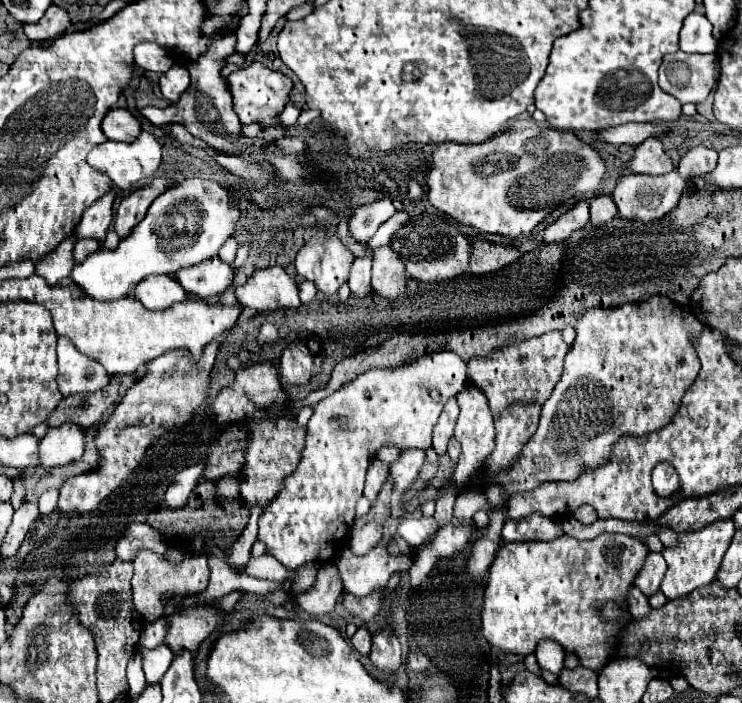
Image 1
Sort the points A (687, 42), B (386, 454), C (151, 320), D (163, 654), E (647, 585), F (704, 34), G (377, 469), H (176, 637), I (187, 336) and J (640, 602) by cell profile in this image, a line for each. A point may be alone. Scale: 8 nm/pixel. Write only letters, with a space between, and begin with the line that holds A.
A F
B
C I
D
E
G
H
J

